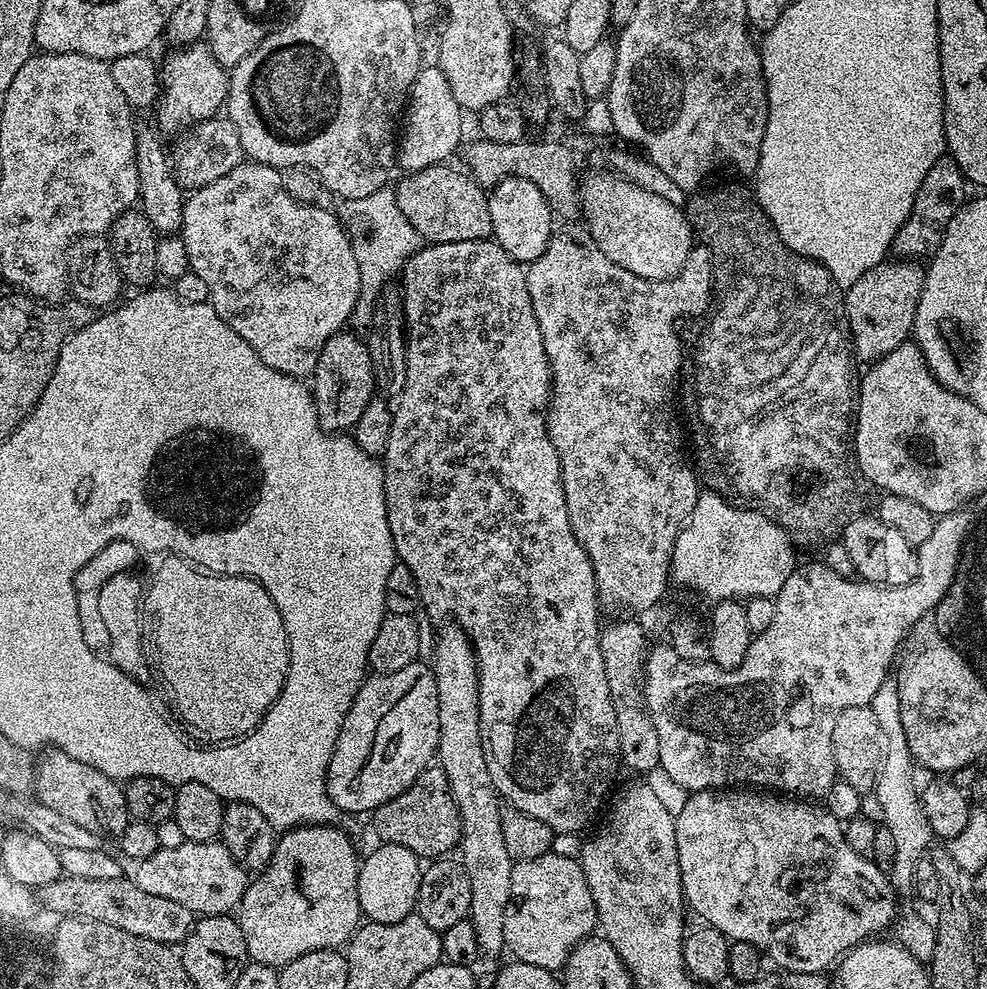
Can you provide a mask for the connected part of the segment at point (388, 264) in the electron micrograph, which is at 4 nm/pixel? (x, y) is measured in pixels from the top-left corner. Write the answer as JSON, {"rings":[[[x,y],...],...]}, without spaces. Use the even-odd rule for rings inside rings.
{"rings":[[[393,187],[379,188],[366,198],[343,201],[340,207],[342,207],[342,210],[340,209],[341,217],[345,221],[354,220],[357,217],[368,217],[368,222],[372,225],[373,234],[362,242],[357,241],[354,246],[360,292],[355,310],[352,311],[350,324],[357,333],[362,334],[373,327],[376,307],[385,286],[389,283],[388,278],[392,274],[394,276],[403,267],[405,261],[416,253],[417,249],[422,246],[422,241],[417,230],[410,225],[406,216],[398,208]]]}

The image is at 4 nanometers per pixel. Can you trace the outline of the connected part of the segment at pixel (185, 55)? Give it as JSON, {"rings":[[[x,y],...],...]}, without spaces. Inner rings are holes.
{"rings":[[[207,43],[190,44],[177,52],[180,53],[162,64],[162,95],[154,108],[155,123],[164,134],[180,134],[201,120],[213,119],[219,113],[216,111],[225,107],[228,98],[229,69],[224,68],[218,58],[214,58]]]}

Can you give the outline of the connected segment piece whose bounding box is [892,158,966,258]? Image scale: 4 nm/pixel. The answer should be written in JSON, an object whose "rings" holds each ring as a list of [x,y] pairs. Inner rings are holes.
{"rings":[[[942,158],[934,162],[934,166],[926,170],[922,186],[918,186],[918,194],[914,198],[914,206],[910,206],[906,222],[902,222],[898,234],[894,234],[892,252],[900,258],[931,257],[946,234],[946,226],[950,226],[950,218],[954,218],[954,214],[966,202],[964,188],[966,189],[966,181],[962,170],[951,158]]]}

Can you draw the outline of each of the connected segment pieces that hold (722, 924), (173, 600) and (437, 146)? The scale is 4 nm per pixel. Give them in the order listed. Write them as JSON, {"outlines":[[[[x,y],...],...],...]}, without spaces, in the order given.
{"outlines":[[[[709,790],[693,792],[676,818],[676,845],[678,846],[678,866],[682,874],[684,899],[687,907],[692,908],[701,916],[703,923],[710,928],[717,928],[729,941],[741,940],[750,942],[765,957],[768,956],[785,973],[818,972],[827,973],[843,957],[845,952],[855,948],[857,944],[875,937],[891,921],[895,921],[896,903],[898,903],[891,881],[876,866],[875,859],[858,854],[858,850],[850,847],[844,837],[844,824],[834,814],[830,814],[827,807],[816,802],[809,802],[804,798],[789,798],[784,794],[769,794],[764,790]]],[[[165,555],[146,584],[142,620],[150,637],[150,652],[156,655],[160,680],[180,720],[192,731],[191,739],[219,746],[249,736],[274,706],[288,673],[286,626],[274,598],[258,580],[249,576],[217,576],[183,560]]],[[[439,66],[421,67],[410,89],[406,111],[402,116],[402,131],[398,136],[398,164],[405,173],[421,172],[435,164],[445,163],[448,155],[460,144],[460,115],[462,109],[446,82]]]]}

